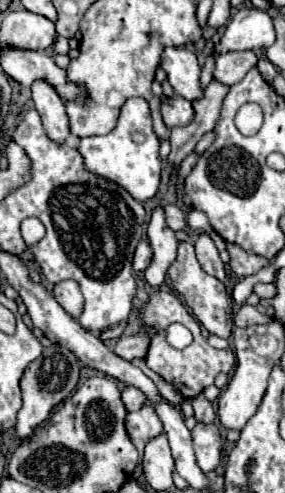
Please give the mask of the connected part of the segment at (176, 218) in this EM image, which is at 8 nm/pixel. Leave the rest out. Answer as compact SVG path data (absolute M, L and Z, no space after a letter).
M165 206L165 220L167 220L169 228L173 228L175 232L177 230L183 230L187 226L185 216L183 216L183 210L177 208L177 206Z

